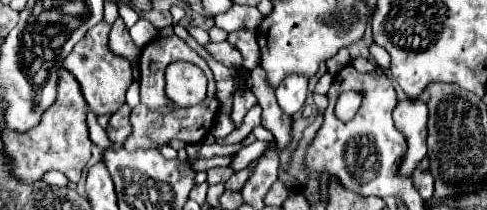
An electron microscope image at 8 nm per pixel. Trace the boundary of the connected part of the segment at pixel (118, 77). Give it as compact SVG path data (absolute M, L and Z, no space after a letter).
M105 21L91 27L91 31L87 31L87 35L73 47L71 55L67 55L63 61L63 69L67 69L75 77L89 109L95 115L115 113L125 103L125 91L133 83L131 63L123 57L115 57L107 47L109 29L111 29L111 25Z

